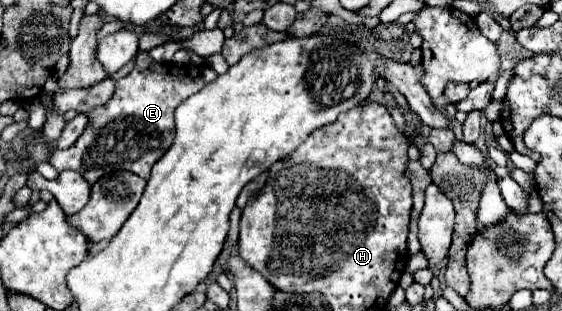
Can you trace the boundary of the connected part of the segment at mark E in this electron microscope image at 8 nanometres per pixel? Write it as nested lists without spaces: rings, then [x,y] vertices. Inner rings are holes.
[[[138,53],[134,69],[124,79],[116,81],[110,101],[90,111],[90,123],[82,137],[72,147],[54,151],[50,163],[56,171],[78,171],[90,185],[94,185],[102,175],[114,171],[130,171],[148,179],[152,165],[174,141],[176,107],[216,77],[218,75],[208,65],[156,63],[148,53]]]

